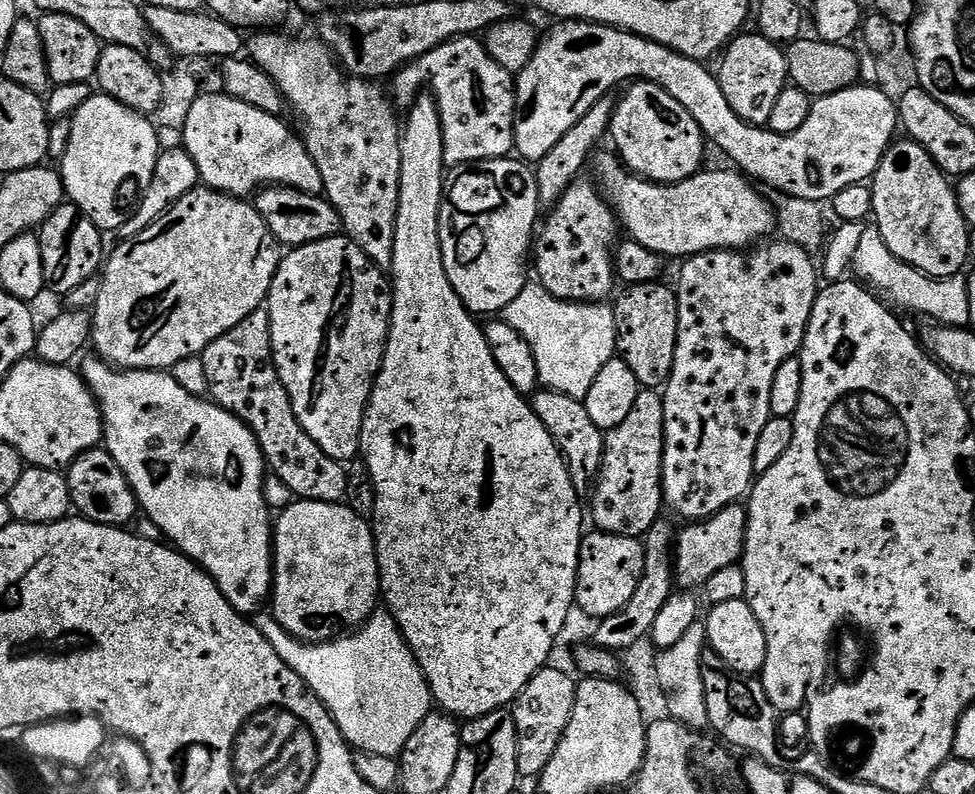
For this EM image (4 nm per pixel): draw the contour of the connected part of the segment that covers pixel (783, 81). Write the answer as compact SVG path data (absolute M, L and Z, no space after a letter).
M737 35L723 49L719 57L720 85L722 94L726 94L726 102L734 106L734 114L742 117L747 124L764 126L767 125L770 114L774 111L774 102L778 102L778 94L782 94L782 90L789 83L785 49L781 45L770 42L765 36L744 35Z

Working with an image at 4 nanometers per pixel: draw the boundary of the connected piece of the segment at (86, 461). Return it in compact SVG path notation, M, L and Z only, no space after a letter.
M107 447L91 448L84 452L77 460L72 461L66 469L68 489L72 499L72 508L83 519L95 524L111 524L113 526L128 526L137 519L138 505L136 495L126 478L122 474L122 466L114 462Z

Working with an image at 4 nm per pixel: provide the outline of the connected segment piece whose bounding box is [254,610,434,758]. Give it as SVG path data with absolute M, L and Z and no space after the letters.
M377 610L368 617L359 630L344 634L348 636L341 635L339 638L326 640L322 644L310 644L297 640L272 615L259 616L257 615L254 620L257 630L272 643L274 650L278 650L278 658L282 658L286 666L294 669L304 679L308 689L324 703L340 728L341 734L353 749L364 754L382 754L393 758L401 755L410 741L410 736L418 730L419 724L429 712L433 711L434 701L430 686L410 646L404 641L400 627L396 625L396 620L389 612Z

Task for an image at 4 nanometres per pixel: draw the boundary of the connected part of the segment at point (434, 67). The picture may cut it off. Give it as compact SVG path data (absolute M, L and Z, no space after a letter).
M459 36L456 40L447 40L442 46L438 46L434 50L427 52L421 60L413 60L411 64L403 69L403 76L412 94L419 93L423 89L420 88L423 84L432 83L430 92L431 95L436 97L436 105L440 110L440 117L442 118L445 165L455 166L457 164L473 164L479 160L499 160L507 157L513 151L516 142L516 135L514 134L514 126L516 125L516 82L513 73L508 72L502 66L498 66L498 62L494 62L494 58L490 58L490 54L484 49L483 39L474 36Z

